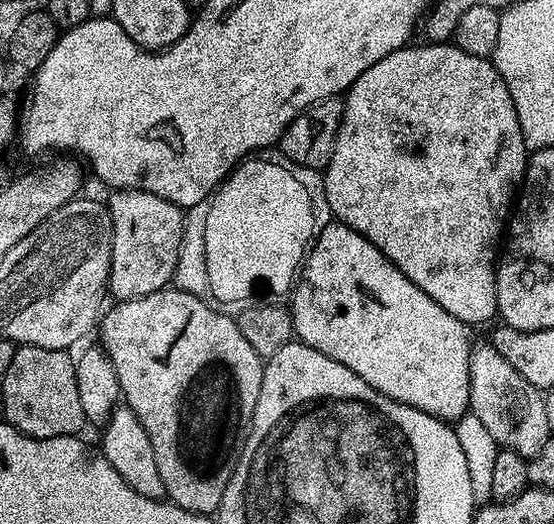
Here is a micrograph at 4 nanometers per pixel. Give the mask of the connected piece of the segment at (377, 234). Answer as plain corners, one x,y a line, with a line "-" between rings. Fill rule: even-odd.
407,44
401,50
394,50
384,60
372,64
368,72
360,75
353,82
344,95
342,103
342,123
336,136
336,144
332,152
332,160
324,171
326,177
326,190
324,196
330,205
331,215
337,221
343,222
348,228
360,232
364,240
376,244
380,252
416,288
420,288
444,312
456,316
456,320
477,328
481,322
492,319
498,312
496,300
496,255
500,250
500,243
504,238
504,231
508,226
508,215
512,210
512,203
519,193
522,185
522,177
526,175
526,160
528,151
526,141
520,128
520,120
516,116
516,104
512,104
512,96
508,92
508,84
500,76
500,72
494,66
490,58
472,56
453,44
425,44
426,46
414,46

